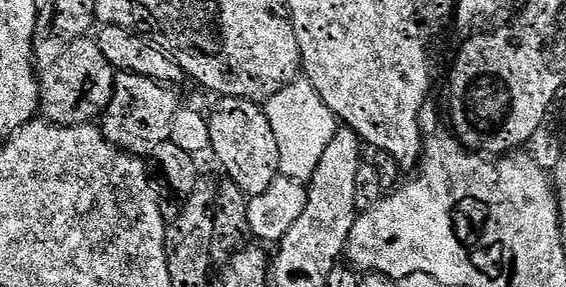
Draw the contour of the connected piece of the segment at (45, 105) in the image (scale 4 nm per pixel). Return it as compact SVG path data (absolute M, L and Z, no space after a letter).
M94 38L75 39L55 64L42 72L39 81L39 110L42 118L56 127L86 127L107 110L114 95L115 68L105 61Z

